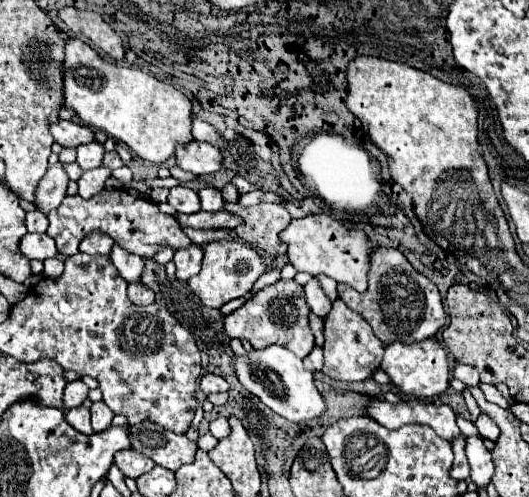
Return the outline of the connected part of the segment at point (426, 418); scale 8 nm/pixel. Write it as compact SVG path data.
M372 398L364 414L390 430L404 424L426 424L446 440L452 440L454 434L460 434L456 426L456 414L446 404L426 404L422 400L402 400L398 404L390 404L386 400Z

